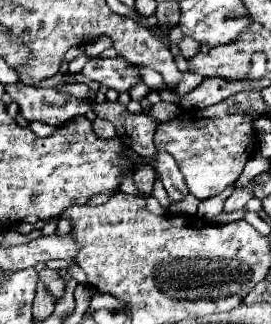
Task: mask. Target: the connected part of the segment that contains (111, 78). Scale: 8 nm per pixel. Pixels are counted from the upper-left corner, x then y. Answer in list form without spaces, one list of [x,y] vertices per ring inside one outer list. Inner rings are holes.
[[[123,57],[117,59],[91,59],[83,75],[91,81],[97,81],[109,89],[115,89],[119,93],[129,93],[137,83],[141,83],[141,71],[139,67],[131,65]]]

